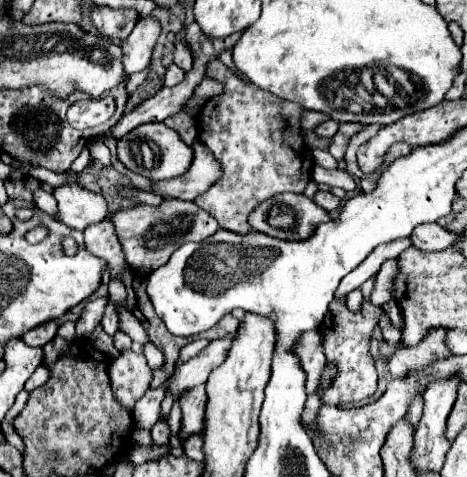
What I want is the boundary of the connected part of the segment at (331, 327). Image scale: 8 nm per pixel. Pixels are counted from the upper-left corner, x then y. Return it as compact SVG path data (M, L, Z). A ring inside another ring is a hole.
M332 300L328 314L320 324L320 334L322 334L324 356L328 364L336 368L336 376L332 378L332 384L328 388L320 390L322 404L342 406L350 402L362 402L376 392L378 372L376 372L376 360L370 354L370 338L380 320L382 320L382 308L372 306L368 300L362 302L358 312L352 312L346 306L346 300Z

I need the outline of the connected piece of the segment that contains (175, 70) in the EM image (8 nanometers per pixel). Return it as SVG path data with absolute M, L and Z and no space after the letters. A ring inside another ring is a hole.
M171 64L165 73L164 87L173 87L179 84L185 78L185 75L186 73L181 68Z

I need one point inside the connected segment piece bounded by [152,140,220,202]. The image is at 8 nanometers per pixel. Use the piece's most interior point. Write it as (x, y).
(204, 171)

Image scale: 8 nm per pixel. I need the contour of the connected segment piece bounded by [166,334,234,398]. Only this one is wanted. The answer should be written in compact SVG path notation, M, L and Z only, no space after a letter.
M228 334L226 338L220 338L220 340L212 340L212 344L206 350L202 350L198 356L184 362L170 378L166 392L170 392L174 398L180 398L184 392L200 384L206 384L210 372L226 360L228 348L232 344L232 336L234 334Z

